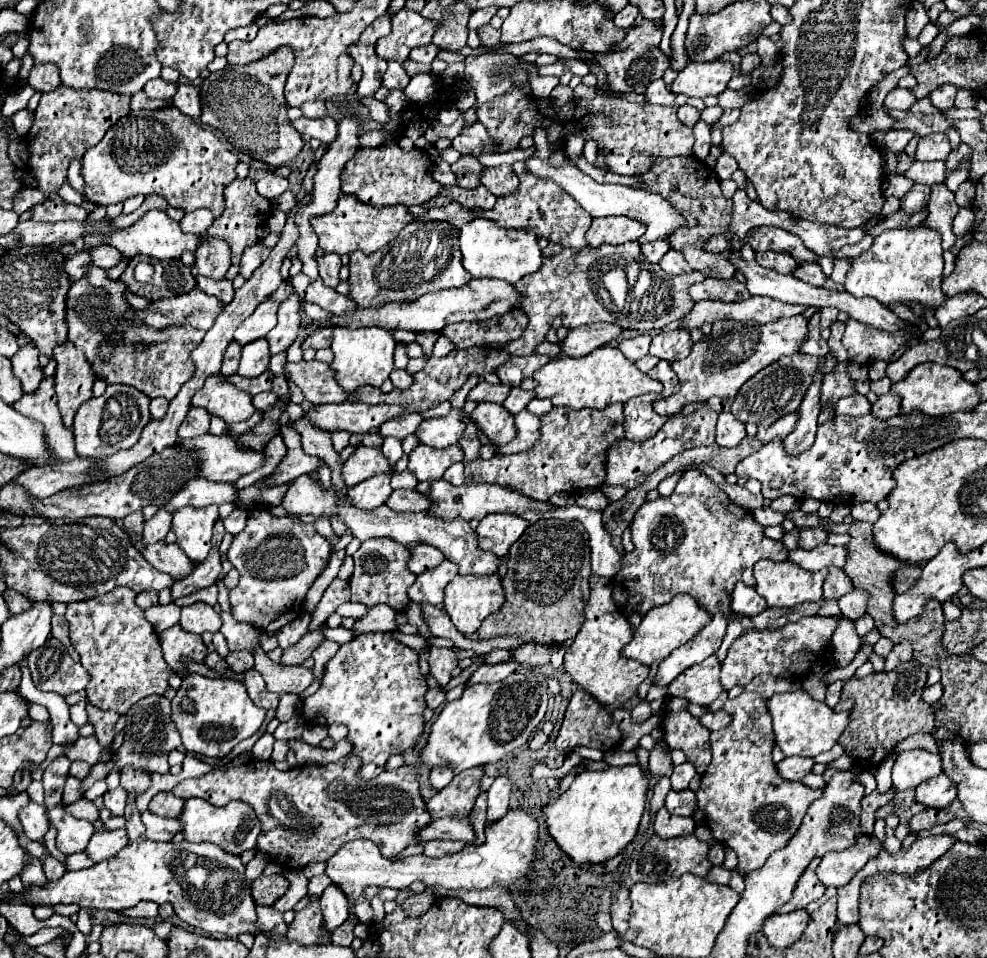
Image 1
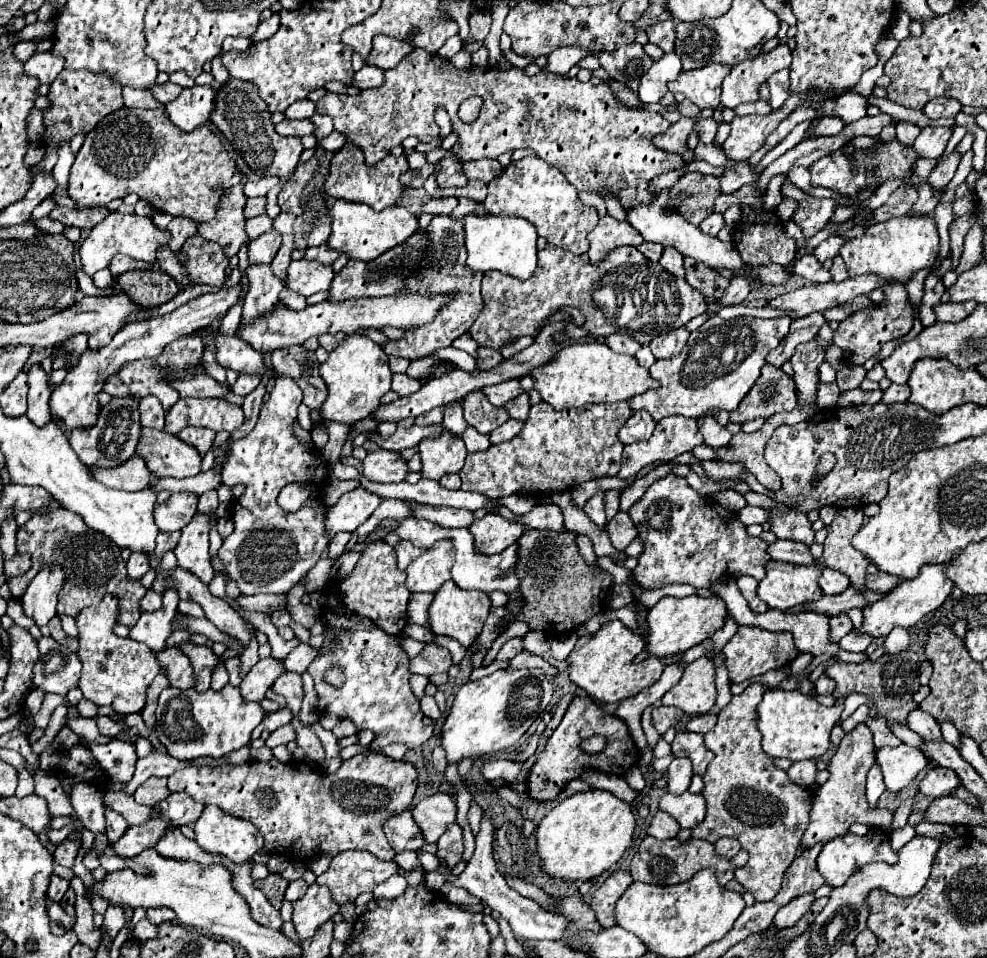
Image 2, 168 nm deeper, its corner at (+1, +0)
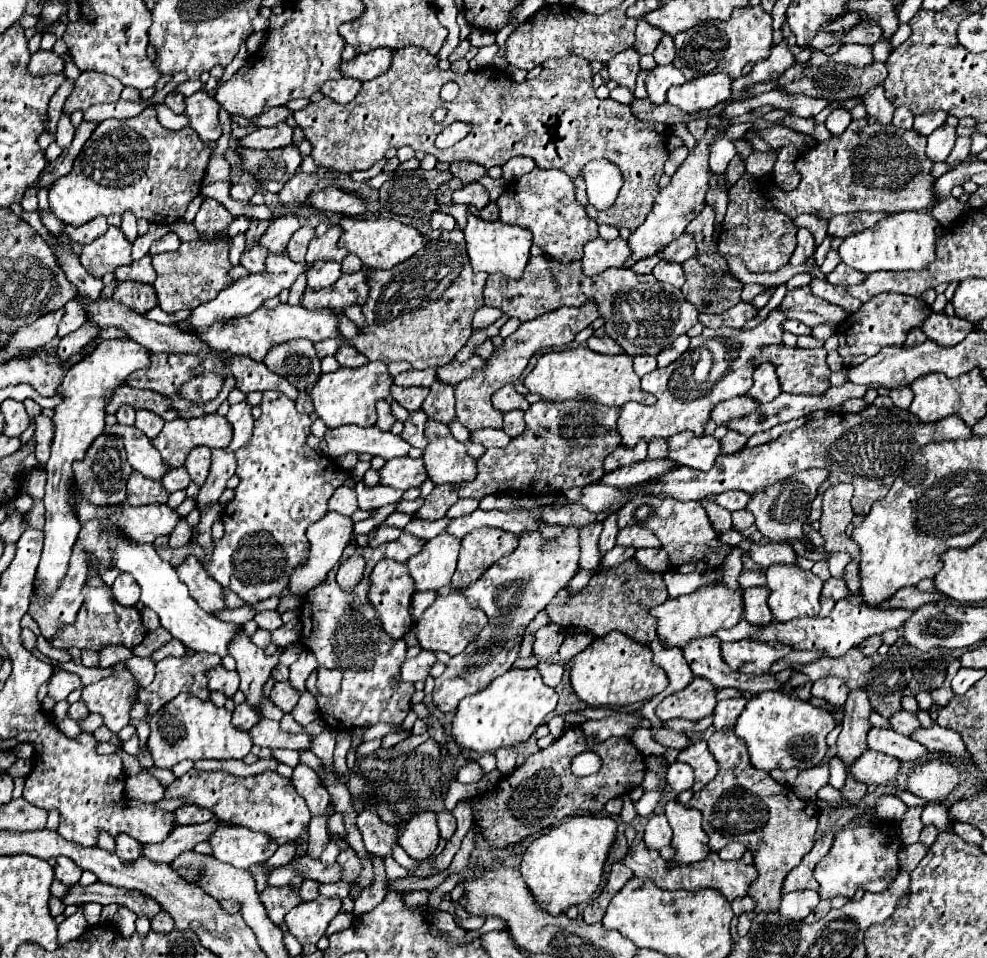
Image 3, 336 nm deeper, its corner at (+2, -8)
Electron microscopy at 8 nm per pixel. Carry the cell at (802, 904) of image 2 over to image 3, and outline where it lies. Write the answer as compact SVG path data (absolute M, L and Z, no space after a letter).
M814 890L790 892L790 894L782 896L780 914L790 918L790 920L794 920L794 922L800 922L800 920L804 920L816 908L818 902L820 902L820 896Z

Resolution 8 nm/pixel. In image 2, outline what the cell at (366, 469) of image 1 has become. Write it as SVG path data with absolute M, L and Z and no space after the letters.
M389 450L369 452L363 460L363 476L379 482L403 482L409 474L407 460Z

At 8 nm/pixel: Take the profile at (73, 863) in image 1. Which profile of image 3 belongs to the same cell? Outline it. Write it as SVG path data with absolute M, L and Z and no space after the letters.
M118 906L116 914L112 918L112 924L124 938L130 938L136 932L134 930L134 922L136 922L136 914L126 906Z

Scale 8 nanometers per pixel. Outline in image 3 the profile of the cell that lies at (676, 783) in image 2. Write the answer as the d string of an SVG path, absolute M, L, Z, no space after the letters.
M674 762L674 764L668 766L666 780L668 780L668 786L670 786L672 794L680 794L680 792L692 788L692 784L694 784L694 770L688 764Z

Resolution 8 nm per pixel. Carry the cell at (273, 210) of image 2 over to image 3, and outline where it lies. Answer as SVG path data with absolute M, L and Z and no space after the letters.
M298 146L276 150L240 148L240 158L244 172L248 172L250 176L256 174L254 180L272 194L278 194L284 188L284 184L296 174L302 162Z

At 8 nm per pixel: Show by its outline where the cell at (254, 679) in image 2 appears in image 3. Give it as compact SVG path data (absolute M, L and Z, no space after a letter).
M246 700L234 708L234 718L232 718L234 726L250 730L258 720L260 720L258 712L254 712L254 708L250 708L250 704L246 704Z

